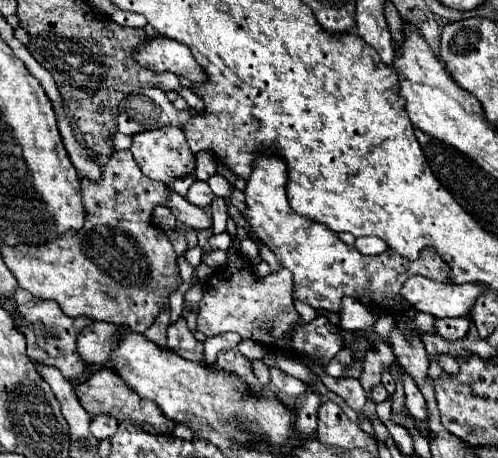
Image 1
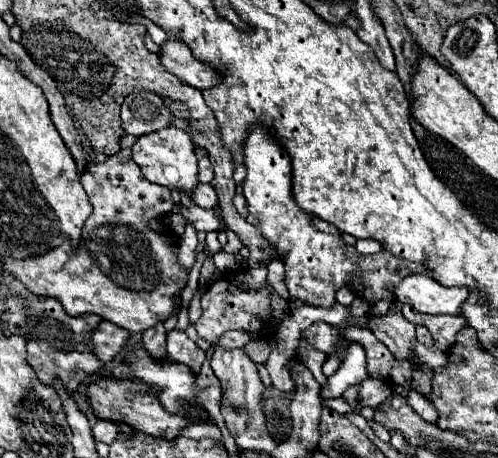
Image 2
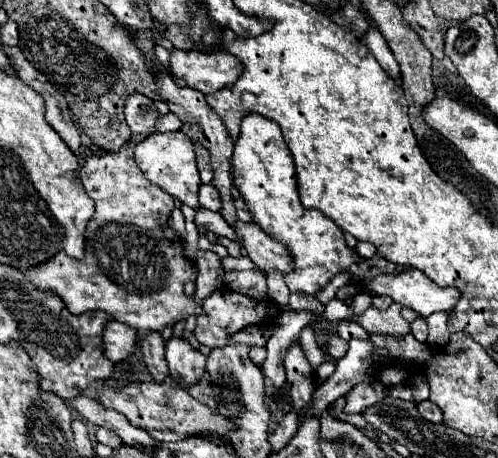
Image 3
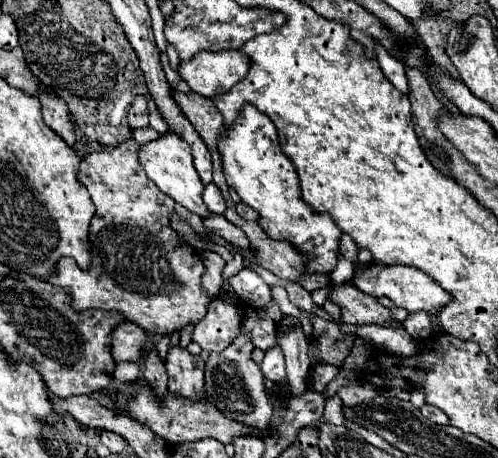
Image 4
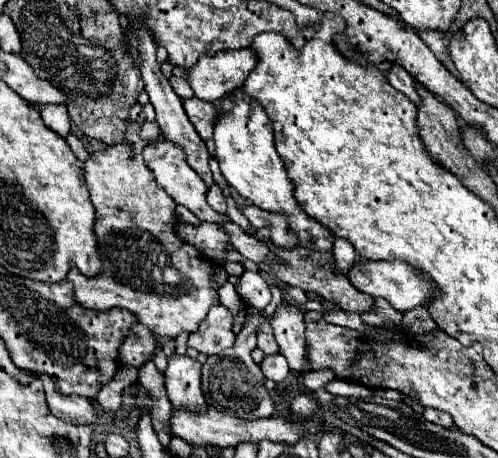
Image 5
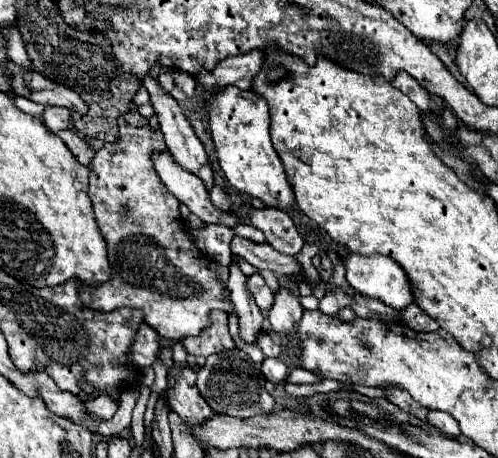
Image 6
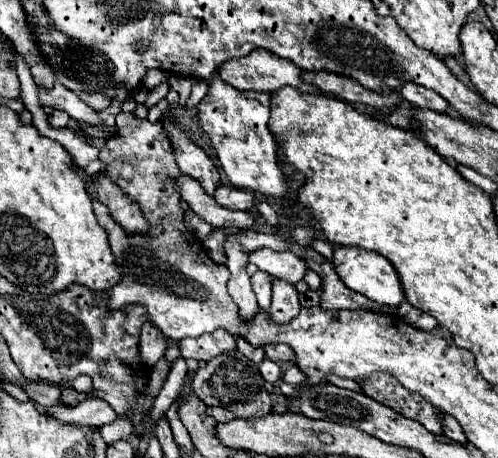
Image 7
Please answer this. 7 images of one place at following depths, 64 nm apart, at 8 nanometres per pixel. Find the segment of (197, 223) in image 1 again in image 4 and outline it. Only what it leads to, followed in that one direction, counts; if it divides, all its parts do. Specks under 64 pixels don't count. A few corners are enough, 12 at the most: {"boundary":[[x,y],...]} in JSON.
{"boundary":[[212,214],[204,228],[244,252],[252,252],[246,234],[224,216]]}

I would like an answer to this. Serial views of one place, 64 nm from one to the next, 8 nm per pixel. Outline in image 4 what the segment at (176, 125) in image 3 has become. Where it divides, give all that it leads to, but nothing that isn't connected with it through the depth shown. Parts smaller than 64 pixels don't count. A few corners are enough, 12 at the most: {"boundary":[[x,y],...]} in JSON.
{"boundary":[[148,100],[150,126],[161,135],[168,125],[160,116],[153,100]]}

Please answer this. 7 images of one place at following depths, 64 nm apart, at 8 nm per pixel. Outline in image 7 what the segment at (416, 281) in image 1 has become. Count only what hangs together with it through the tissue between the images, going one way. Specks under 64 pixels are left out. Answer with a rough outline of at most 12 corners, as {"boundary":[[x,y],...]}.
{"boundary":[[334,246],[332,264],[354,292],[386,306],[404,294],[376,252]]}

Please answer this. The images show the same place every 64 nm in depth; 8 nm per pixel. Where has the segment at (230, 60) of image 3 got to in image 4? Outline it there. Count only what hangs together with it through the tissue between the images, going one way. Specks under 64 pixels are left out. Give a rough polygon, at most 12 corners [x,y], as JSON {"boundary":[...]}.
{"boundary":[[240,50],[200,52],[180,64],[192,92],[214,98],[250,68]]}

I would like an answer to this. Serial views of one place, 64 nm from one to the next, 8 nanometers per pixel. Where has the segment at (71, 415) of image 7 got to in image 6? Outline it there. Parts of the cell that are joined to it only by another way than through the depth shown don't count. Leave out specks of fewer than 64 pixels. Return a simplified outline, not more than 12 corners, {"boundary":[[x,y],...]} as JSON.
{"boundary":[[104,394],[84,402],[84,412],[110,420],[118,404]]}

